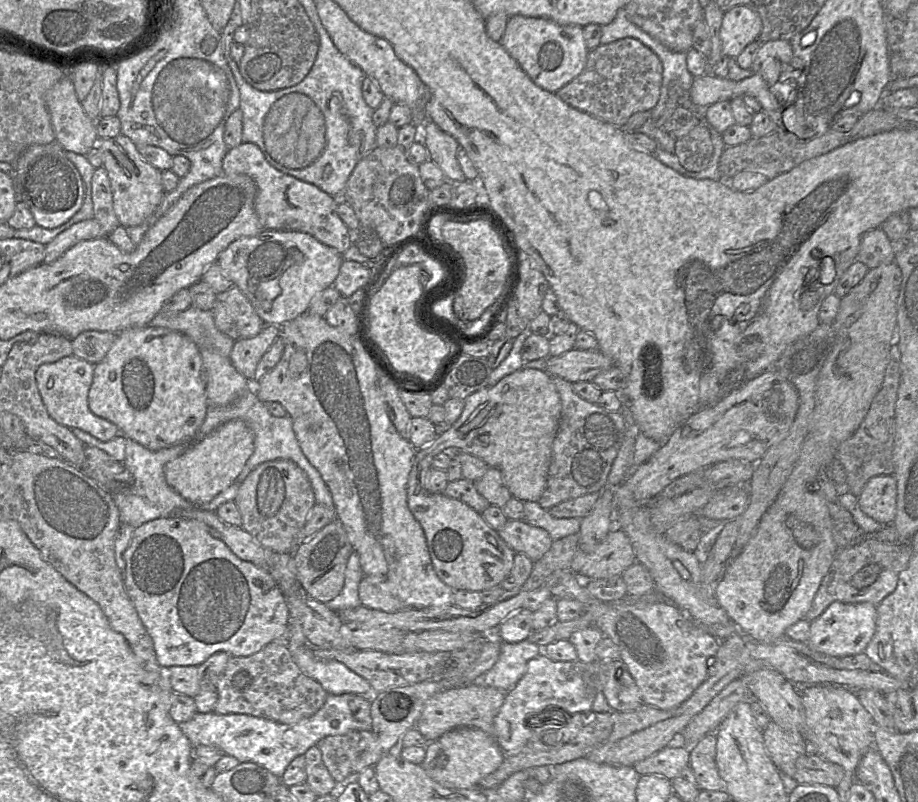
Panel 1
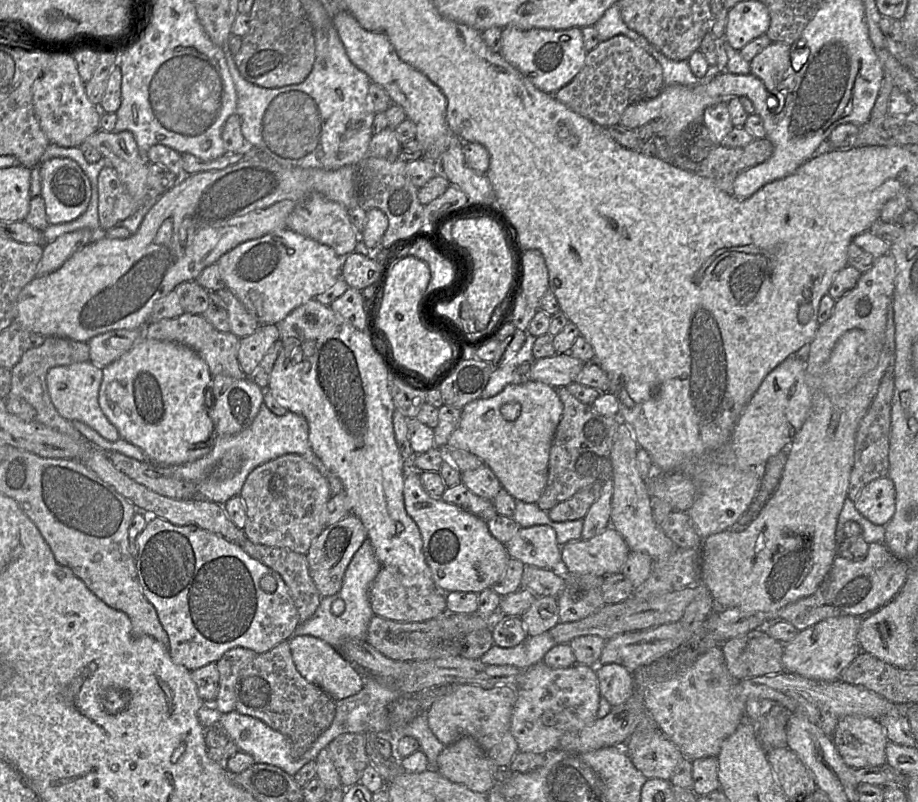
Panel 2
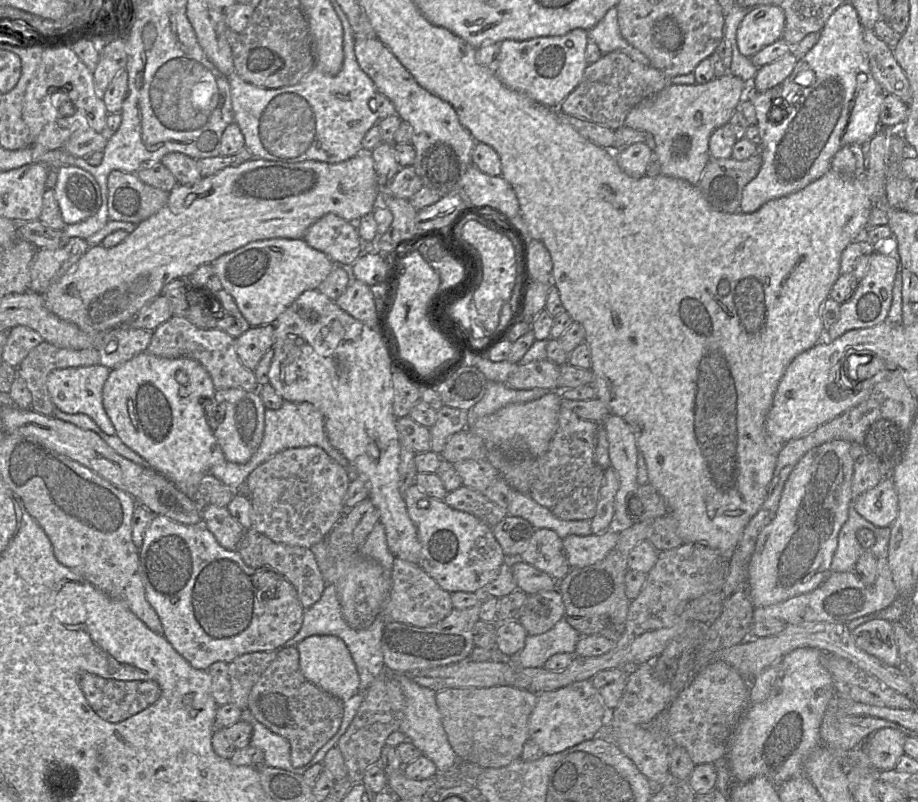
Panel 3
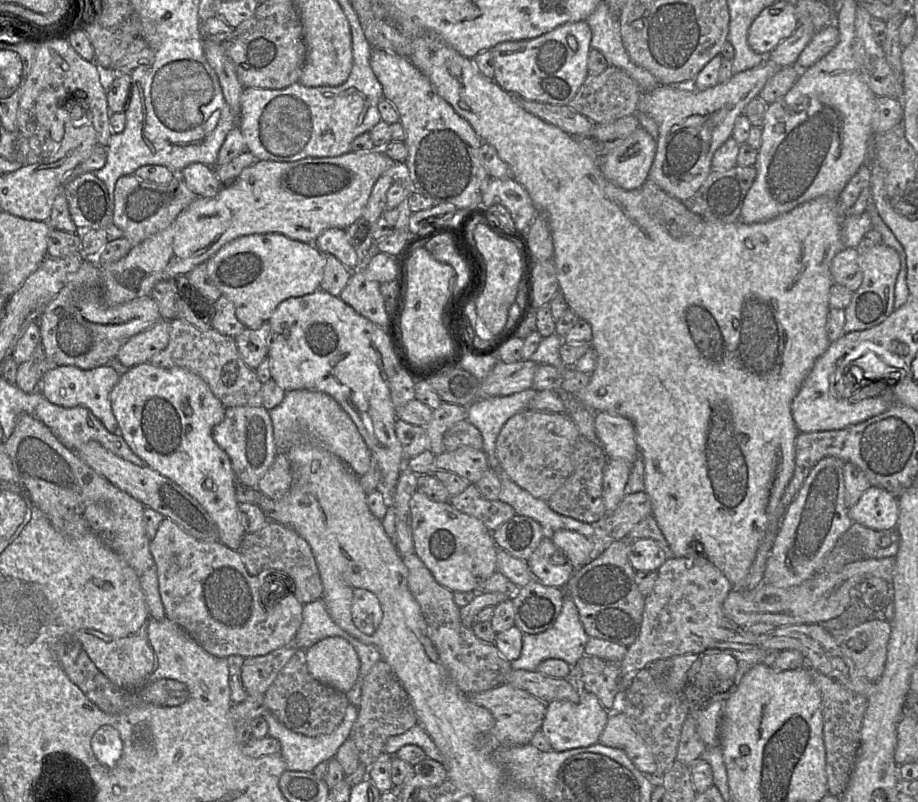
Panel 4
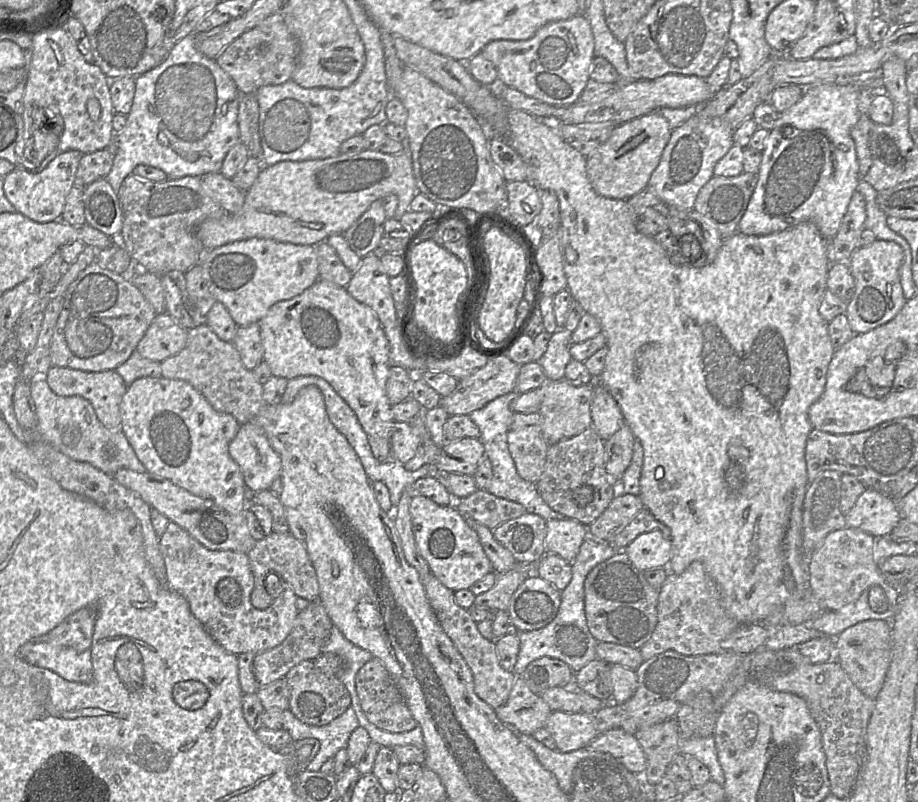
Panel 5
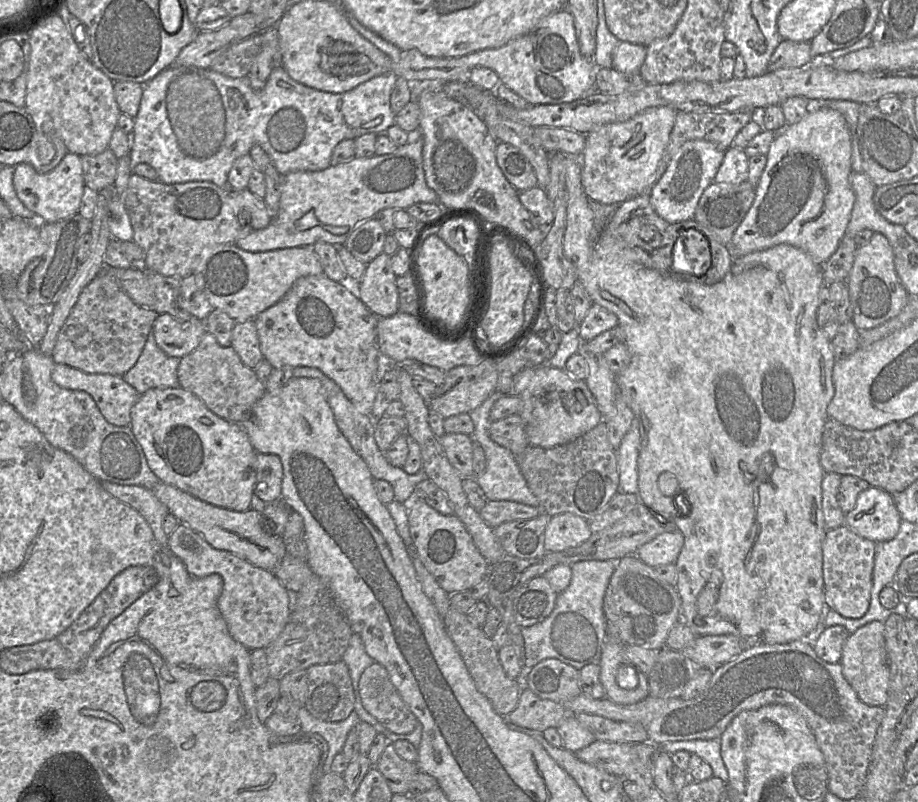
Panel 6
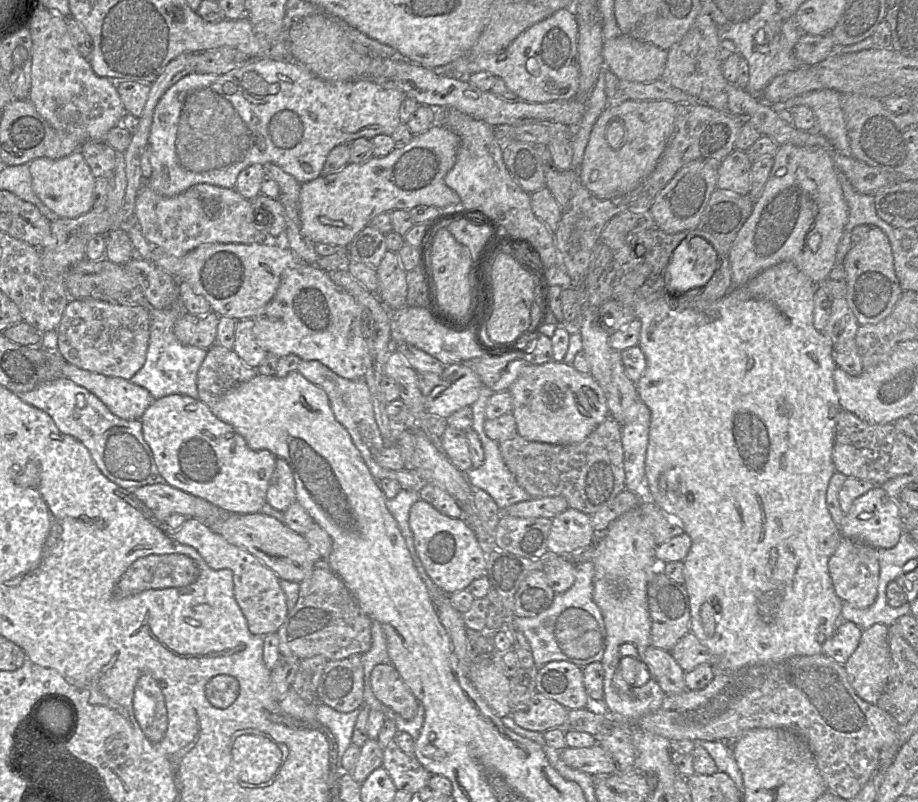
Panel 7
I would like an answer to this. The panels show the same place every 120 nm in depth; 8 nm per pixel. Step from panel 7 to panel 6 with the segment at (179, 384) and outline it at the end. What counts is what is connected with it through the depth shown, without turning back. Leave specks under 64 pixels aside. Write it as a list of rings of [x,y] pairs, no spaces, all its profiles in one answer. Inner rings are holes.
[[[151,331],[136,364],[122,377],[140,395],[152,388],[179,387],[179,361],[159,348]]]

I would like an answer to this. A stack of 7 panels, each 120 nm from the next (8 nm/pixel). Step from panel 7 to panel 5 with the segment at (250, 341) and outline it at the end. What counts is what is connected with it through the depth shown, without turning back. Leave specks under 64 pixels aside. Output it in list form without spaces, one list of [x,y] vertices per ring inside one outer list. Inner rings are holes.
[[[258,322],[239,326],[232,342],[247,369],[253,371],[263,360],[264,350]]]

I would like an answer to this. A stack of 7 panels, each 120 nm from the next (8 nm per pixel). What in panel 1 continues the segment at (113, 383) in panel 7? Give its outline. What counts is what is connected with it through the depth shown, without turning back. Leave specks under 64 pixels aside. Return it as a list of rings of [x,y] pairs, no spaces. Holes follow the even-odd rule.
[[[72,354],[56,362],[40,365],[35,377],[44,405],[57,423],[68,428],[82,429],[101,441],[109,441],[120,434],[118,427],[111,421],[95,415],[88,404],[94,366],[95,364]]]

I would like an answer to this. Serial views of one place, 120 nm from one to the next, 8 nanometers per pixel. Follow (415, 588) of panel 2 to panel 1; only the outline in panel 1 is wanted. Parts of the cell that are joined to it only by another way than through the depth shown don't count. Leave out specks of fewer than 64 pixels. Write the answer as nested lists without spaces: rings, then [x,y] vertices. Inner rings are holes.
[[[364,576],[358,587],[361,605],[383,612],[399,612],[408,607],[389,591],[386,576]]]

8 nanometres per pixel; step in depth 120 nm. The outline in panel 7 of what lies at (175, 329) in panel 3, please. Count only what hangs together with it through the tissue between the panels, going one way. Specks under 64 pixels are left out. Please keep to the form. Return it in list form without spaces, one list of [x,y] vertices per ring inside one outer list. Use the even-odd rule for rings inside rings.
[[[214,344],[207,349],[197,374],[198,400],[214,407],[224,394],[257,374],[257,370],[246,366],[233,349]]]

